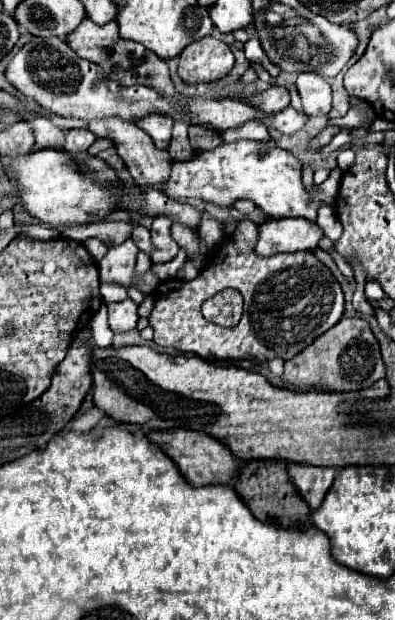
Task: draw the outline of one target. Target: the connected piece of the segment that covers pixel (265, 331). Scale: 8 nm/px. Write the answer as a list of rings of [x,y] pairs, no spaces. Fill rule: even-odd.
[[[242,219],[238,223],[233,239],[226,239],[218,251],[210,253],[206,267],[198,273],[192,281],[178,281],[168,279],[162,281],[156,289],[156,303],[148,317],[150,327],[154,329],[154,343],[162,347],[176,347],[182,353],[194,353],[202,359],[214,357],[218,361],[268,361],[274,357],[280,359],[292,359],[296,353],[300,353],[304,347],[308,347],[316,337],[326,333],[330,327],[334,327],[340,317],[344,315],[344,295],[340,289],[340,283],[334,279],[330,269],[320,263],[314,253],[310,251],[294,251],[294,253],[276,253],[272,257],[258,257],[254,255],[254,247],[258,239],[258,225],[250,219]],[[226,287],[238,289],[244,297],[244,315],[240,319],[238,327],[226,329],[220,325],[214,325],[202,317],[202,303],[216,293],[224,291]]]

